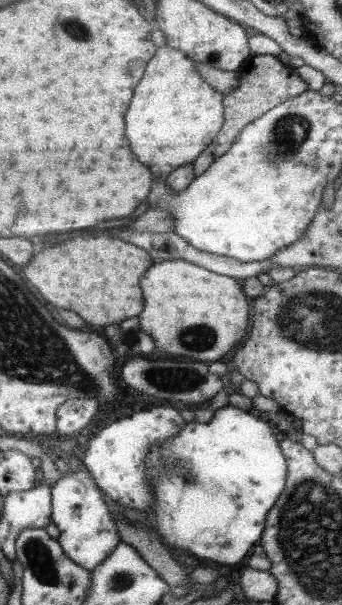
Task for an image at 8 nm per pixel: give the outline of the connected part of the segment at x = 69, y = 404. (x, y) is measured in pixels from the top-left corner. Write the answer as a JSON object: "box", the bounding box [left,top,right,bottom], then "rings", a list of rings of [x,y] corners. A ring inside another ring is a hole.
{"box":[56,398,100,437],"rings":[[[72,398],[61,404],[56,411],[56,426],[63,437],[70,437],[84,428],[100,406],[97,398]]]}

